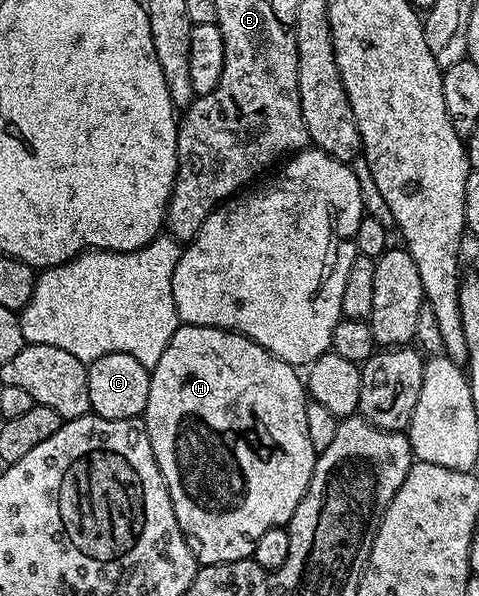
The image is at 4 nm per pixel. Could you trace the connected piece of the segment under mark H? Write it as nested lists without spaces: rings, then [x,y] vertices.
[[[184,323],[178,324],[175,335],[171,335],[171,343],[167,343],[167,351],[159,355],[159,363],[150,372],[147,407],[143,414],[145,430],[155,451],[155,463],[159,463],[159,471],[167,483],[167,491],[175,507],[175,519],[186,537],[195,542],[197,560],[201,565],[218,565],[252,558],[255,543],[259,543],[259,538],[264,532],[288,526],[295,515],[295,507],[299,507],[311,483],[311,475],[315,471],[318,455],[315,447],[311,447],[311,435],[307,435],[307,407],[309,406],[307,385],[302,374],[300,377],[297,373],[300,372],[294,366],[271,355],[263,347],[259,347],[259,343],[247,339],[242,333],[232,333],[230,329]]]

